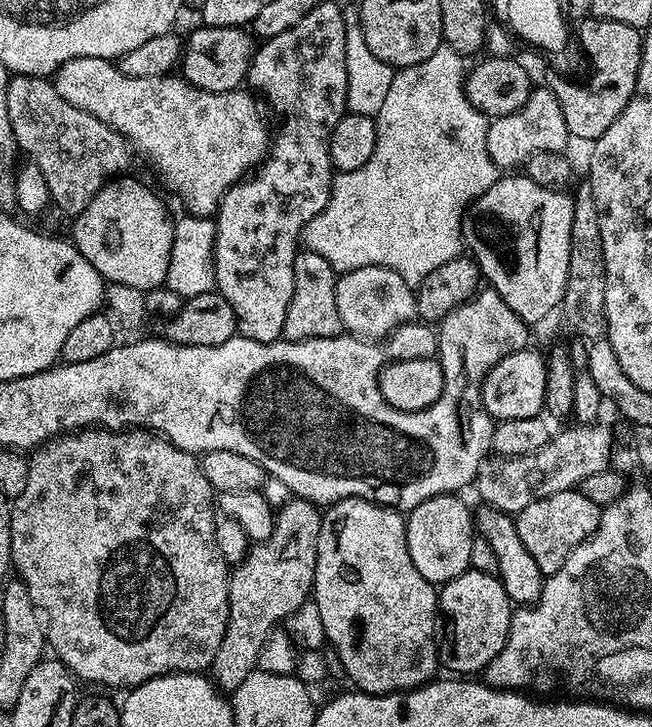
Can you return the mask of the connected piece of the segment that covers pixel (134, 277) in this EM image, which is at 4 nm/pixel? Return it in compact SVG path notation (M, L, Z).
M113 178L101 186L98 194L71 221L70 239L76 249L98 270L98 274L108 284L121 284L148 293L161 287L168 279L170 266L170 246L172 245L173 217L168 217L168 208L140 180L120 180Z

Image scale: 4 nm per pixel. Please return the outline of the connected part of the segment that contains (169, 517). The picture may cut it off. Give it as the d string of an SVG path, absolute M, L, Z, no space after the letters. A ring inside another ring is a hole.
M88 426L83 430L72 430L67 434L53 436L51 440L44 441L31 453L28 462L28 473L26 474L26 490L18 494L11 501L10 511L10 542L12 543L12 562L11 567L15 575L26 586L33 604L42 613L46 621L46 644L49 649L54 651L55 659L60 660L72 673L77 681L89 680L92 684L109 684L112 688L124 688L145 684L148 680L153 680L155 676L169 676L171 672L190 672L193 674L203 673L211 669L214 662L214 654L218 654L218 646L222 646L222 634L226 634L226 622L228 621L228 578L230 575L230 565L224 560L219 552L218 542L215 541L215 532L218 525L218 508L214 503L214 490L210 482L206 482L206 474L201 461L195 455L178 446L174 446L170 441L165 440L163 435L151 430L128 430L123 434L117 434L112 430L105 430L100 426Z

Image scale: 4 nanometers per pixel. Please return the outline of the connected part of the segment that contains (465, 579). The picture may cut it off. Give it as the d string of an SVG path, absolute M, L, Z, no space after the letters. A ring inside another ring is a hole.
M471 570L446 582L438 592L438 608L448 619L448 641L438 648L438 660L452 674L480 674L506 646L514 605L506 594L499 576Z

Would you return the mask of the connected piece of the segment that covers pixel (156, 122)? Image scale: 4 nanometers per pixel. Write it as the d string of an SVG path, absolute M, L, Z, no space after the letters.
M74 58L70 62L66 62L55 72L54 83L58 94L62 94L62 98L66 98L66 102L70 102L70 106L78 106L78 110L86 110L86 114L94 114L94 118L106 122L106 126L110 126L118 135L123 136L131 147L133 144L142 155L148 156L149 162L156 167L157 174L164 179L165 186L184 203L183 211L189 216L211 217L216 209L220 207L220 200L223 196L235 184L245 179L263 161L264 157L270 151L270 132L268 136L268 128L264 125L263 118L260 117L260 108L256 105L255 98L251 96L251 94L253 95L251 91L248 91L249 93L244 92L245 90L237 90L235 92L207 92L198 86L189 84L187 79L181 78L176 74L159 76L158 78L130 78L130 74L126 74L113 61L103 60L102 58Z

